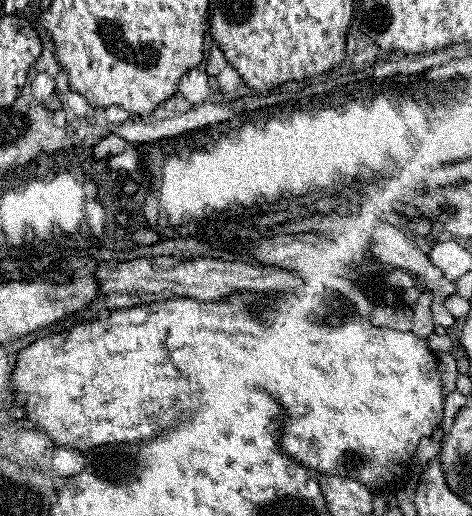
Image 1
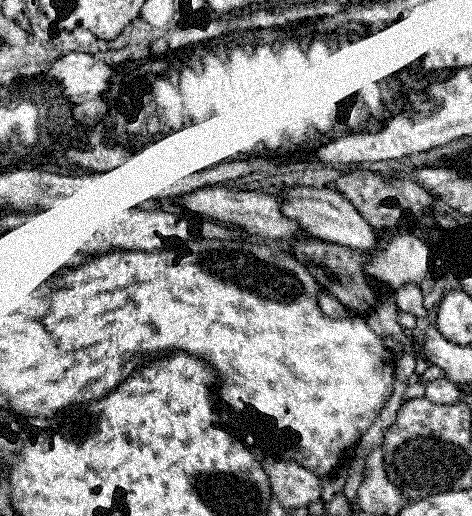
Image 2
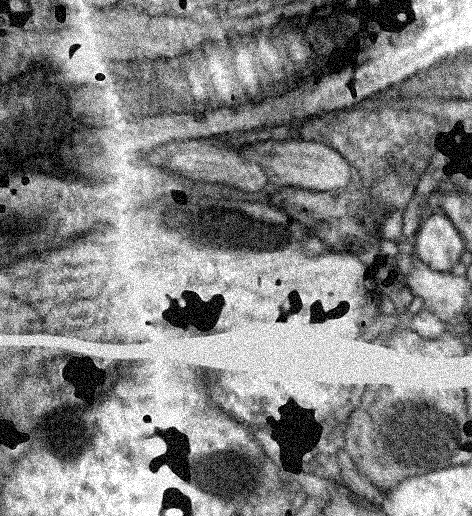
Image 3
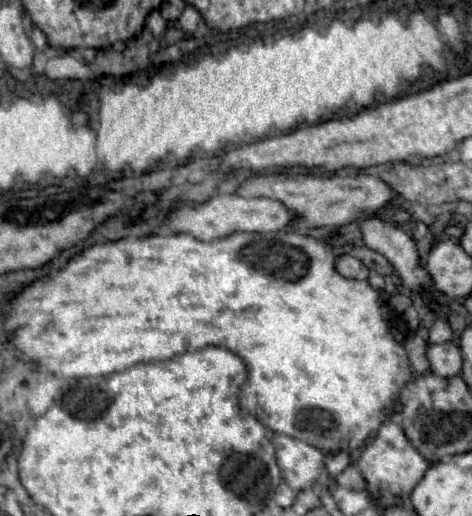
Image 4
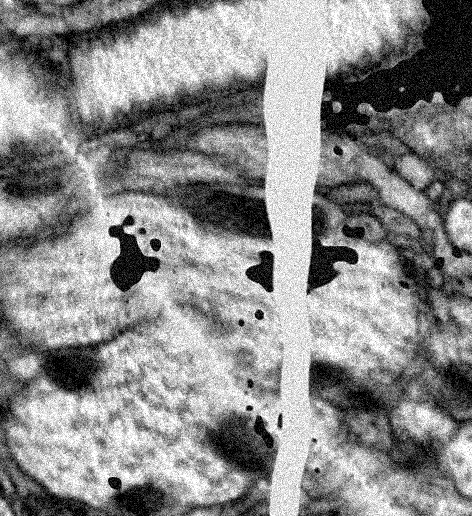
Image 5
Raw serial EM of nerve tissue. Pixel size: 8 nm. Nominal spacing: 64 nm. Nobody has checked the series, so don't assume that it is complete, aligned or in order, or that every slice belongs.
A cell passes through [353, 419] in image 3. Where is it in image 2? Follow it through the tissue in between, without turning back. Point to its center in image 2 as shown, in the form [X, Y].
[376, 495]

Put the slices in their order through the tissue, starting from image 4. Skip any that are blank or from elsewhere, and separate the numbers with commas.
4, 5, 1, 2, 3

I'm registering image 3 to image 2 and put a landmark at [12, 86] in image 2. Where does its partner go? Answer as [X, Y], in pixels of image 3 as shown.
[12, 68]

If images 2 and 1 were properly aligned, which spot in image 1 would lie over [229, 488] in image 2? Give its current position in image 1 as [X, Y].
[285, 509]

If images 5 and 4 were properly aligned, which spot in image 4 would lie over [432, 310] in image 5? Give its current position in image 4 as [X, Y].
[405, 352]

